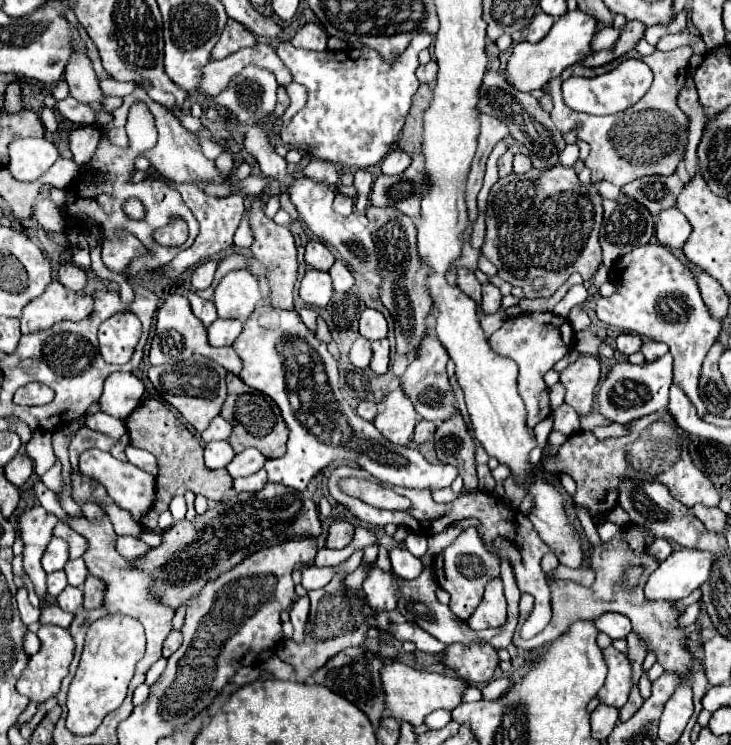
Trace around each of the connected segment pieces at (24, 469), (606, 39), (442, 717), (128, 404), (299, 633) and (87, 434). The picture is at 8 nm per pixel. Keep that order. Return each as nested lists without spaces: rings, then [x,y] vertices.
[[[20,453],[10,463],[6,463],[6,467],[4,467],[8,481],[14,483],[16,487],[22,487],[30,479],[32,471],[34,471],[32,459],[28,455],[20,455]]]
[[[608,27],[608,29],[602,29],[594,35],[590,47],[592,47],[592,53],[594,51],[602,51],[602,49],[610,49],[610,45],[614,45],[618,41],[618,35],[620,35],[620,29],[618,27]]]
[[[434,711],[434,713],[430,713],[430,717],[426,717],[424,723],[428,723],[430,729],[444,727],[444,725],[450,723],[450,713],[446,713],[446,711]]]
[[[112,373],[100,397],[102,411],[112,417],[128,417],[142,401],[144,383],[132,373]]]
[[[298,597],[294,601],[294,605],[290,607],[290,621],[294,625],[292,641],[296,641],[296,643],[302,643],[304,641],[304,627],[308,623],[308,611],[310,611],[308,597]]]
[[[80,423],[78,431],[74,433],[72,437],[72,443],[70,443],[70,463],[74,465],[74,469],[78,469],[78,455],[88,449],[88,447],[98,447],[102,451],[109,452],[118,441],[100,433],[100,431],[94,431],[94,429],[88,429],[86,425]]]

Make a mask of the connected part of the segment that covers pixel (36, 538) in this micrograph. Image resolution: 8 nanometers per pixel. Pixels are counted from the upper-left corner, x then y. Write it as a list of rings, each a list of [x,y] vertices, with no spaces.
[[[44,507],[26,509],[20,517],[20,535],[24,541],[24,571],[30,575],[36,595],[44,599],[46,591],[46,571],[42,569],[42,555],[52,539],[52,529],[58,519]]]

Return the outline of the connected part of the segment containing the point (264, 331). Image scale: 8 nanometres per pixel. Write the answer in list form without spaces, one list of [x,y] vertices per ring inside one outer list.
[[[268,303],[258,307],[244,323],[244,331],[232,347],[244,363],[240,379],[248,387],[276,401],[290,431],[286,455],[268,459],[264,465],[270,483],[306,491],[308,481],[334,461],[356,463],[382,483],[412,489],[434,491],[450,487],[450,483],[460,475],[454,465],[432,465],[418,449],[398,447],[386,441],[372,423],[354,413],[338,389],[336,359],[328,353],[326,343],[306,331],[306,325],[302,325],[296,311],[274,309]]]

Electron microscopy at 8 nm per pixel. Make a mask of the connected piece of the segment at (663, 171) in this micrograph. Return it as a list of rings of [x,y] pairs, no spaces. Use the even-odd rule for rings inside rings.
[[[688,45],[672,49],[672,51],[654,51],[648,57],[642,57],[640,53],[630,51],[628,55],[620,57],[606,66],[594,69],[584,67],[582,63],[570,65],[570,69],[566,69],[566,73],[562,73],[560,77],[550,81],[550,93],[552,93],[552,101],[554,101],[552,121],[560,129],[560,133],[568,133],[568,131],[576,129],[576,137],[590,145],[590,155],[584,161],[584,165],[592,171],[592,181],[606,179],[618,187],[624,187],[626,183],[630,183],[638,177],[644,177],[644,175],[670,175],[676,171],[676,165],[684,157],[686,125],[688,125],[686,115],[676,105],[676,95],[686,81],[690,57],[692,57],[692,49]],[[628,58],[644,61],[654,73],[654,81],[652,81],[648,95],[644,95],[636,105],[632,105],[624,113],[610,115],[610,117],[594,117],[594,115],[586,115],[586,113],[576,113],[564,105],[562,91],[560,91],[560,85],[564,79],[568,79],[572,75],[594,77],[611,71]]]

